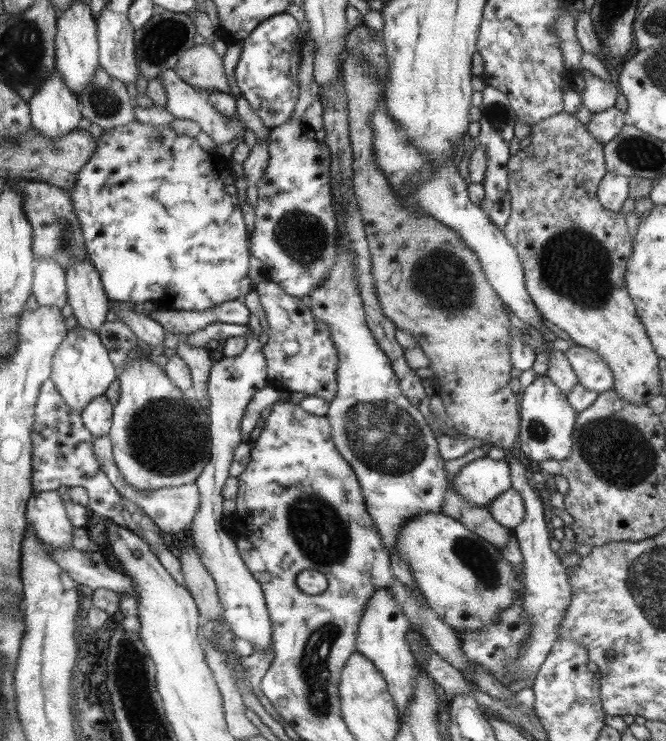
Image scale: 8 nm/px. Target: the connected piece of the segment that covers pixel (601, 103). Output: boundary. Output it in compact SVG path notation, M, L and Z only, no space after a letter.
M592 74L586 75L585 88L580 92L581 102L592 113L614 108L618 98L618 86L607 83Z

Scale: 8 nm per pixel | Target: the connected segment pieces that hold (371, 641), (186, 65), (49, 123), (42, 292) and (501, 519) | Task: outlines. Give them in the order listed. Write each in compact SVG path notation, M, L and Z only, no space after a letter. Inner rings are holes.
M386 588L376 589L369 601L365 604L360 624L356 632L356 648L360 655L368 658L374 667L384 677L387 682L388 692L396 704L399 711L399 718L403 717L403 712L408 708L412 696L414 696L415 677L418 676L416 658L410 650L410 645L406 642L406 633L411 630L409 618L405 615L400 603L391 590Z
M201 44L189 48L176 63L173 71L180 80L186 82L194 88L200 88L202 92L224 92L233 95L231 88L226 81L226 73L223 69L223 58L214 51L211 45Z
M55 68L28 104L31 126L50 142L79 128L83 117L78 97L68 90Z
M36 258L32 295L40 307L66 306L65 270L49 258Z
M509 488L498 498L495 498L487 507L494 520L513 531L522 524L525 517L525 504L520 493L514 488Z

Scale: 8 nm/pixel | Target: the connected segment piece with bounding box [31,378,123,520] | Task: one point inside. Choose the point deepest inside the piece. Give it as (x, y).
(63, 455)

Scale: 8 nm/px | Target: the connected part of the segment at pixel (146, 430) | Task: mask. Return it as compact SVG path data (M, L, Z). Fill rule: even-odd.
M146 357L132 359L117 376L117 381L120 385L120 396L117 403L113 405L112 427L108 435L111 438L113 457L117 462L120 472L125 476L125 479L134 489L139 491L153 491L161 488L177 487L194 483L204 470L204 467L211 461L211 442L213 438L209 430L210 420L208 408L202 407L198 400L189 400L188 396L182 393L171 378L168 378L168 375L161 369L161 366L152 359L147 359Z

